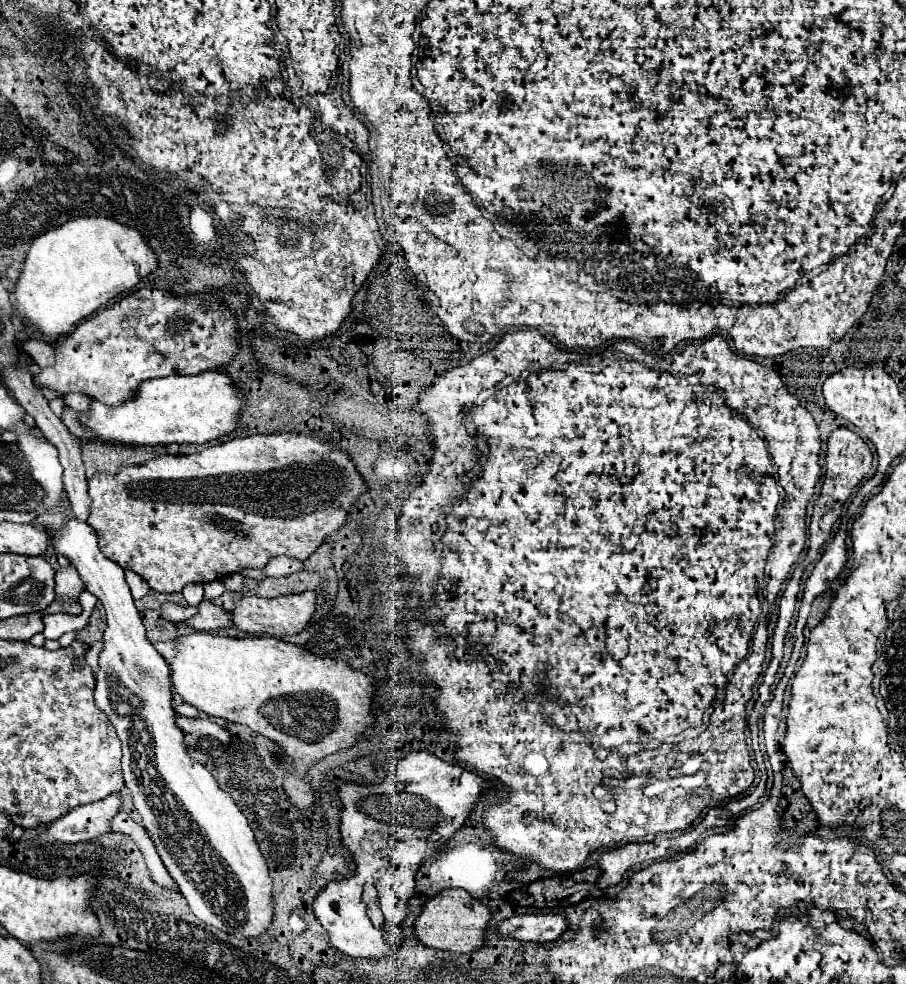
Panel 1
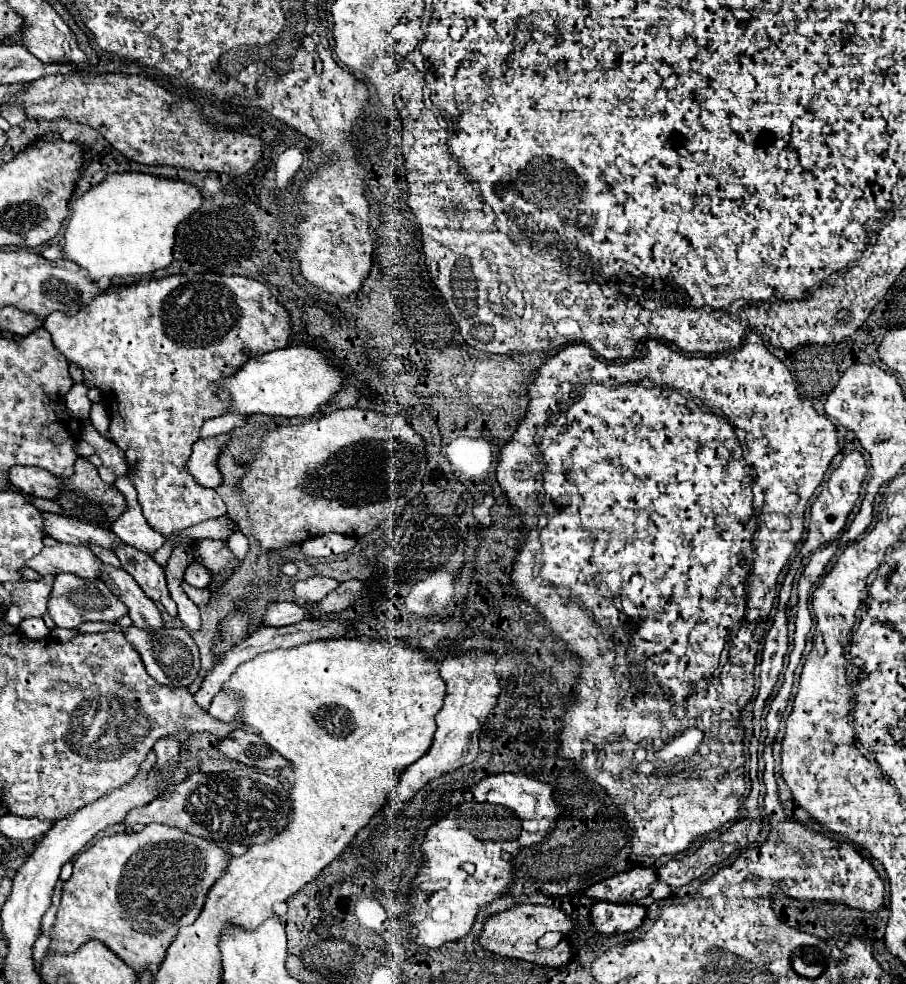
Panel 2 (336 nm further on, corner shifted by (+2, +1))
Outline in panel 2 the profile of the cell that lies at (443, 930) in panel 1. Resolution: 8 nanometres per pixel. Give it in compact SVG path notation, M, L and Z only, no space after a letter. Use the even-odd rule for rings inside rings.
M521 904L521 906L513 906L505 912L497 912L493 916L487 916L483 930L479 934L479 944L481 948L497 954L497 956L505 956L505 958L521 958L527 962L535 962L535 964L543 964L543 966L553 966L559 968L563 964L567 964L573 956L571 946L563 940L559 946L551 948L551 950L541 950L537 948L537 938L543 936L545 932L551 930L571 930L573 922L569 916L565 916L563 912L559 912L557 908L549 908L549 906L531 906L531 904Z

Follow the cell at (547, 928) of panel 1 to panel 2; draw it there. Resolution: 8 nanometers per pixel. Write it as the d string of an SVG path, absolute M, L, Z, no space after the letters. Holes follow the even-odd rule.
M595 902L591 908L591 926L599 936L615 936L635 930L645 918L645 908L637 904Z

